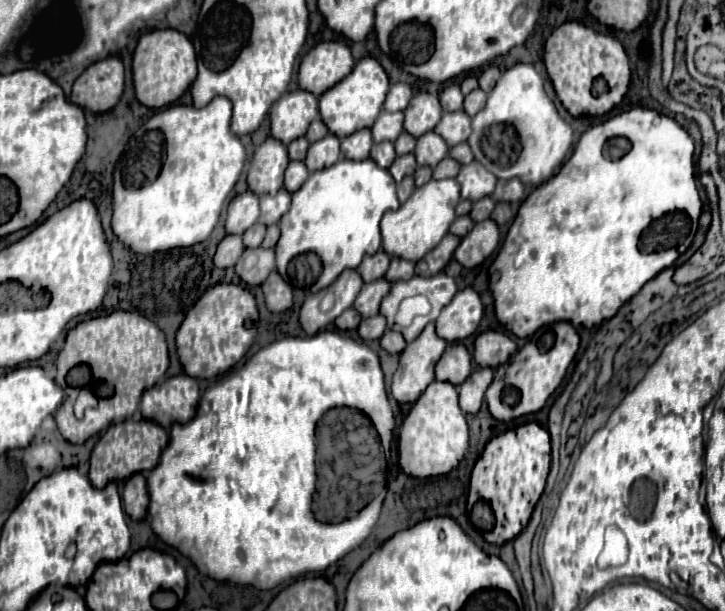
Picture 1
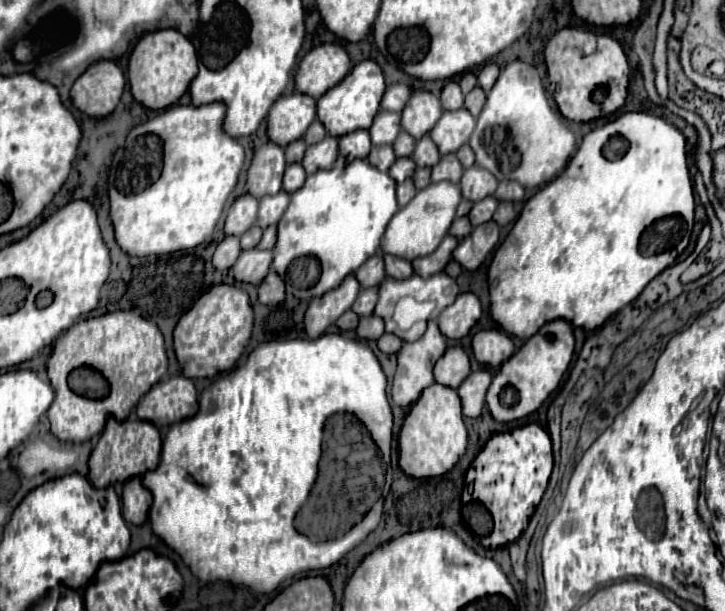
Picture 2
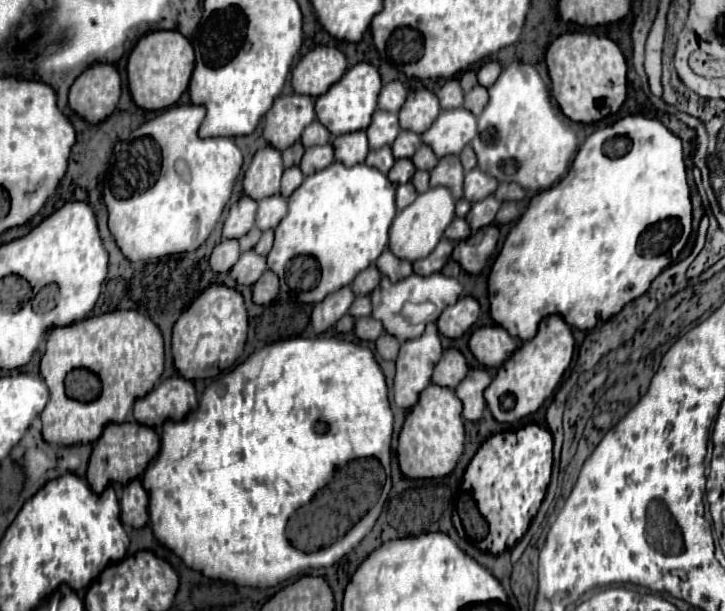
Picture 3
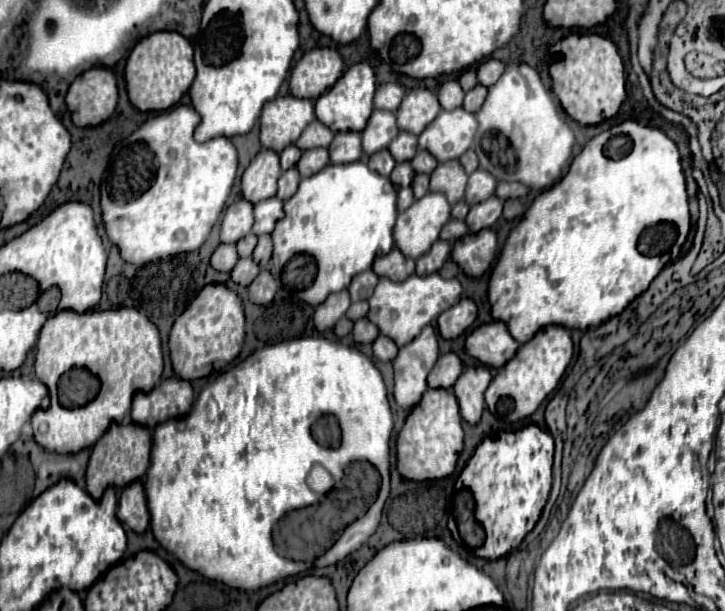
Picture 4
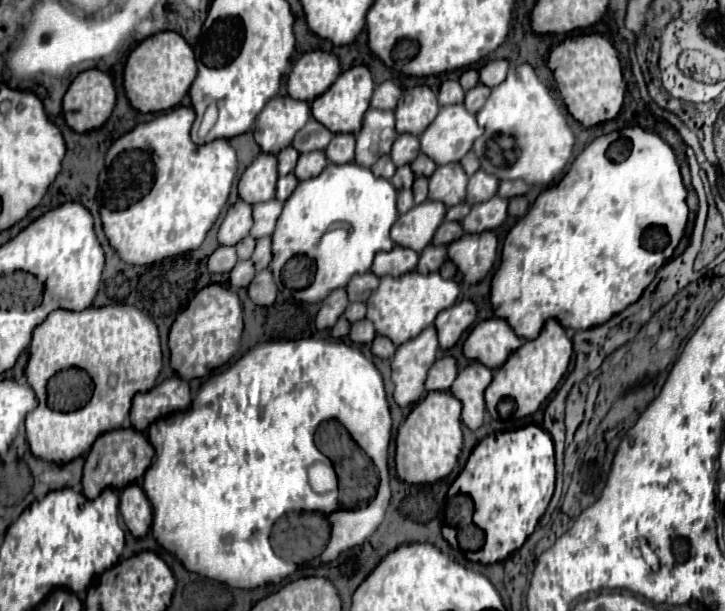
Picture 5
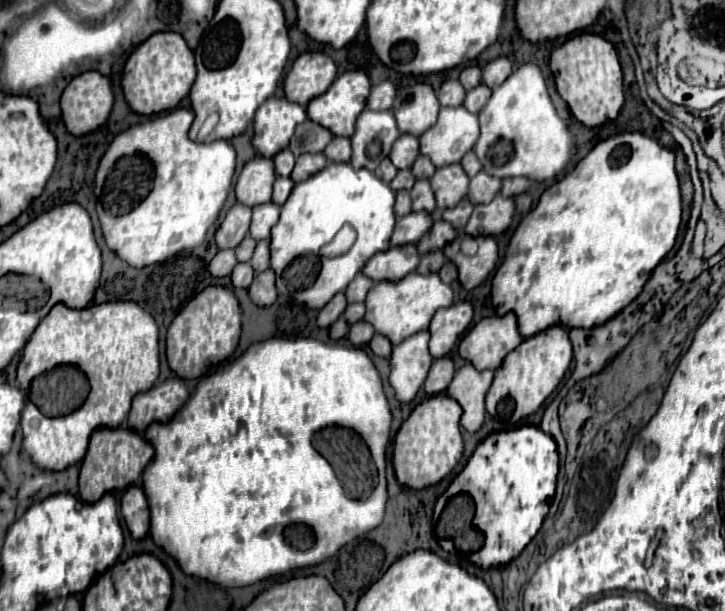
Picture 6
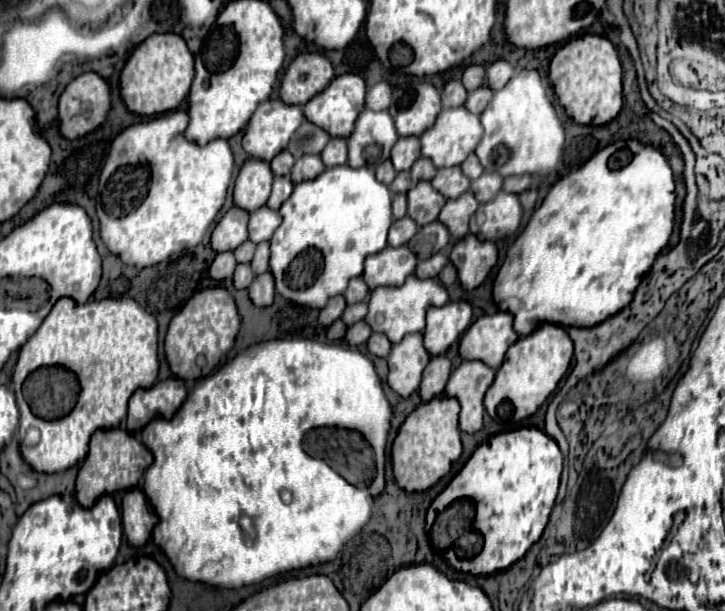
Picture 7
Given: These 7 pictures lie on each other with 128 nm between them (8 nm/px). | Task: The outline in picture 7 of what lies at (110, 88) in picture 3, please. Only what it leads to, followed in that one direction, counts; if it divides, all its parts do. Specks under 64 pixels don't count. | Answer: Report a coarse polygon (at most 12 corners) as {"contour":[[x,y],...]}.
{"contour":[[80,74],[58,104],[60,134],[76,140],[104,122],[110,90]]}

